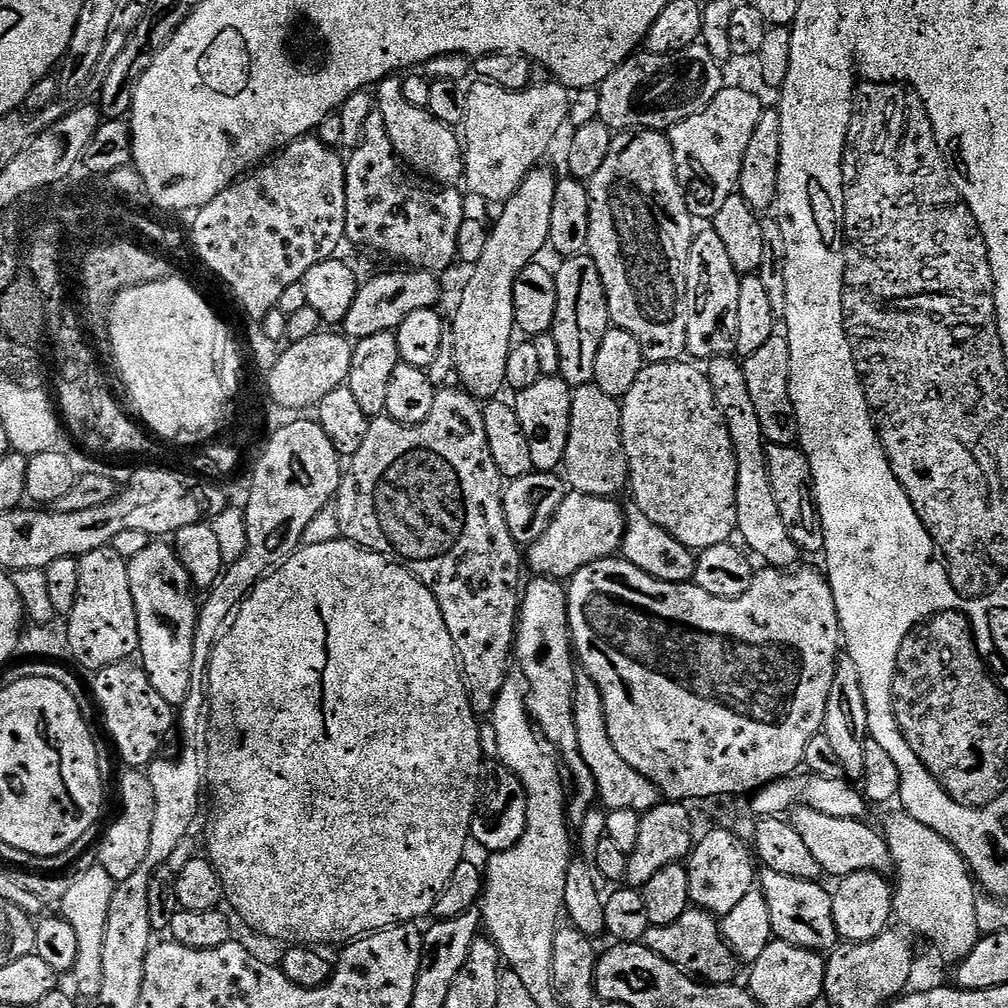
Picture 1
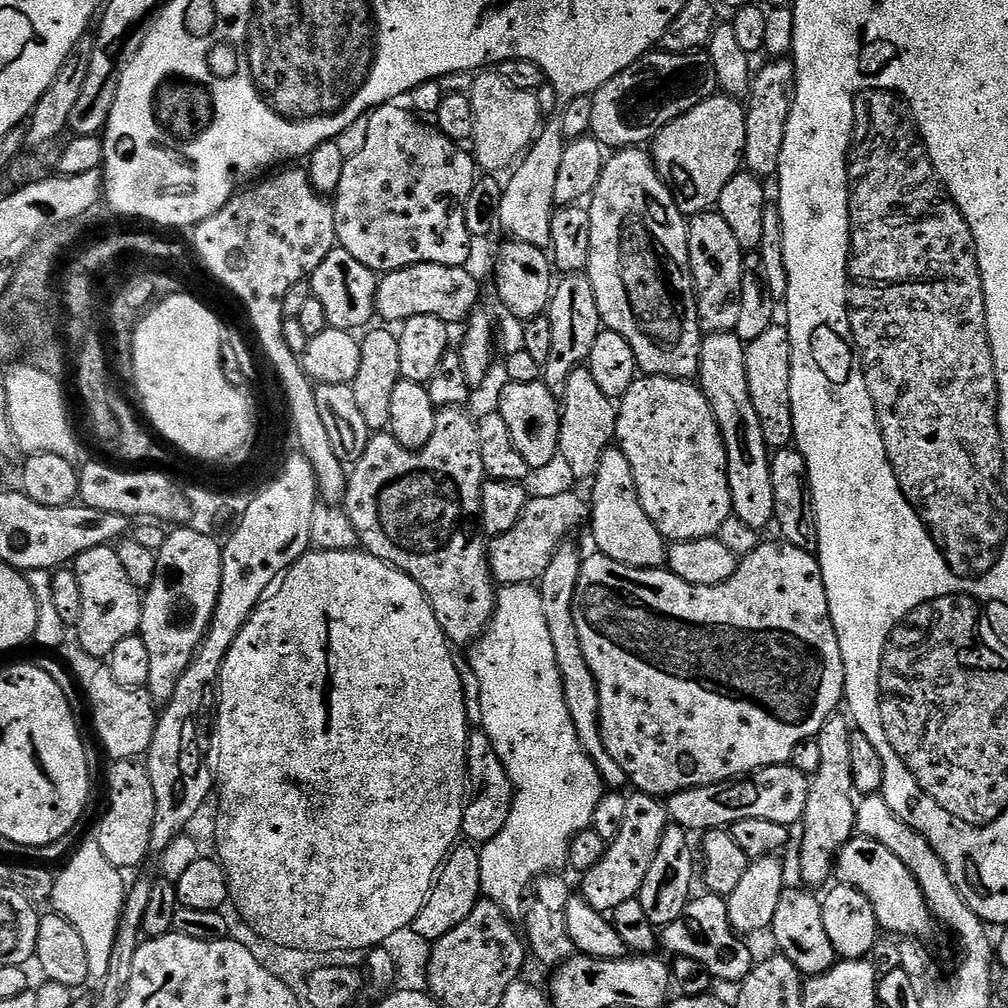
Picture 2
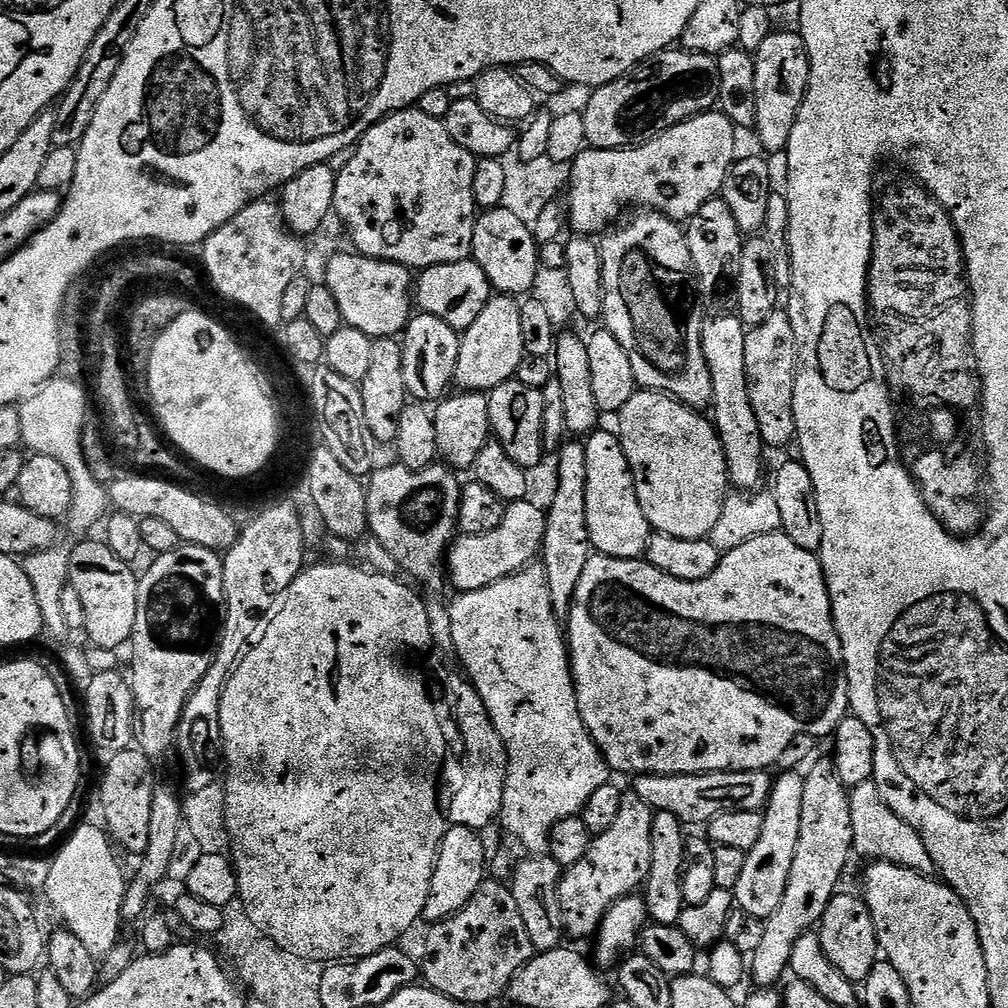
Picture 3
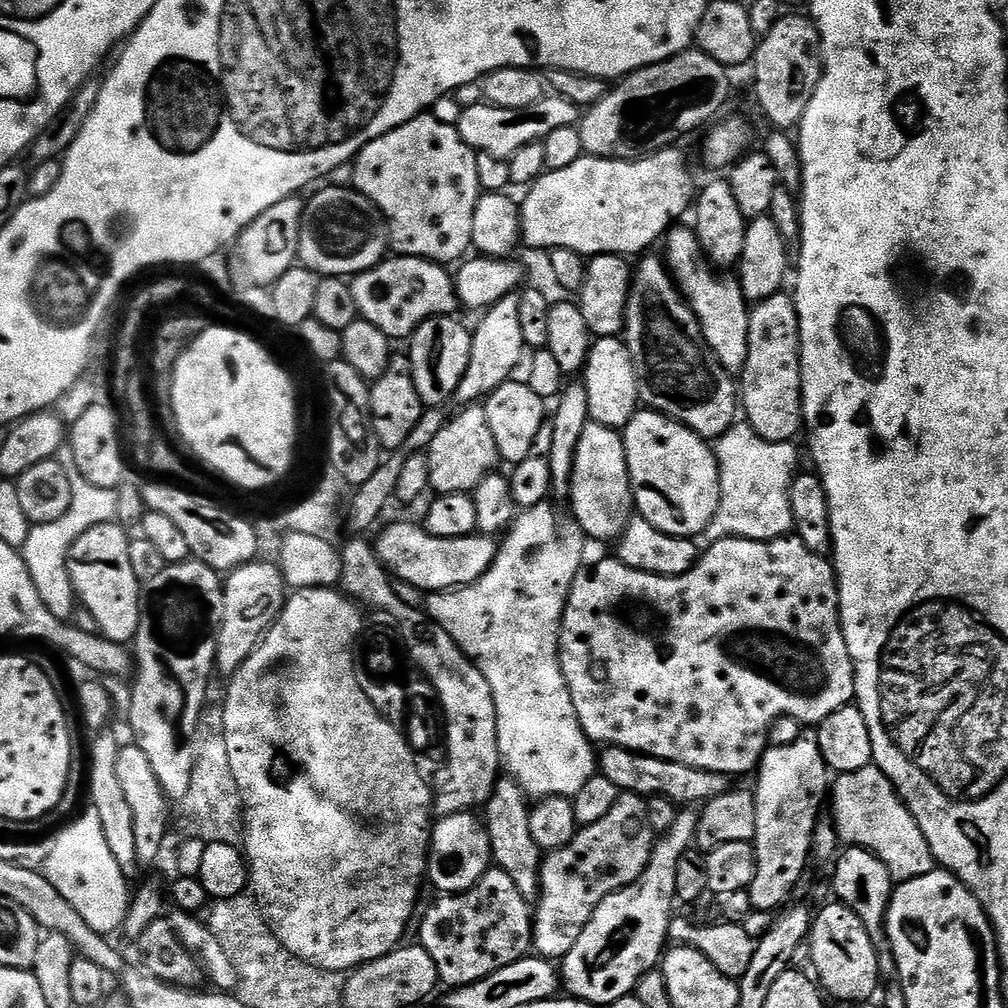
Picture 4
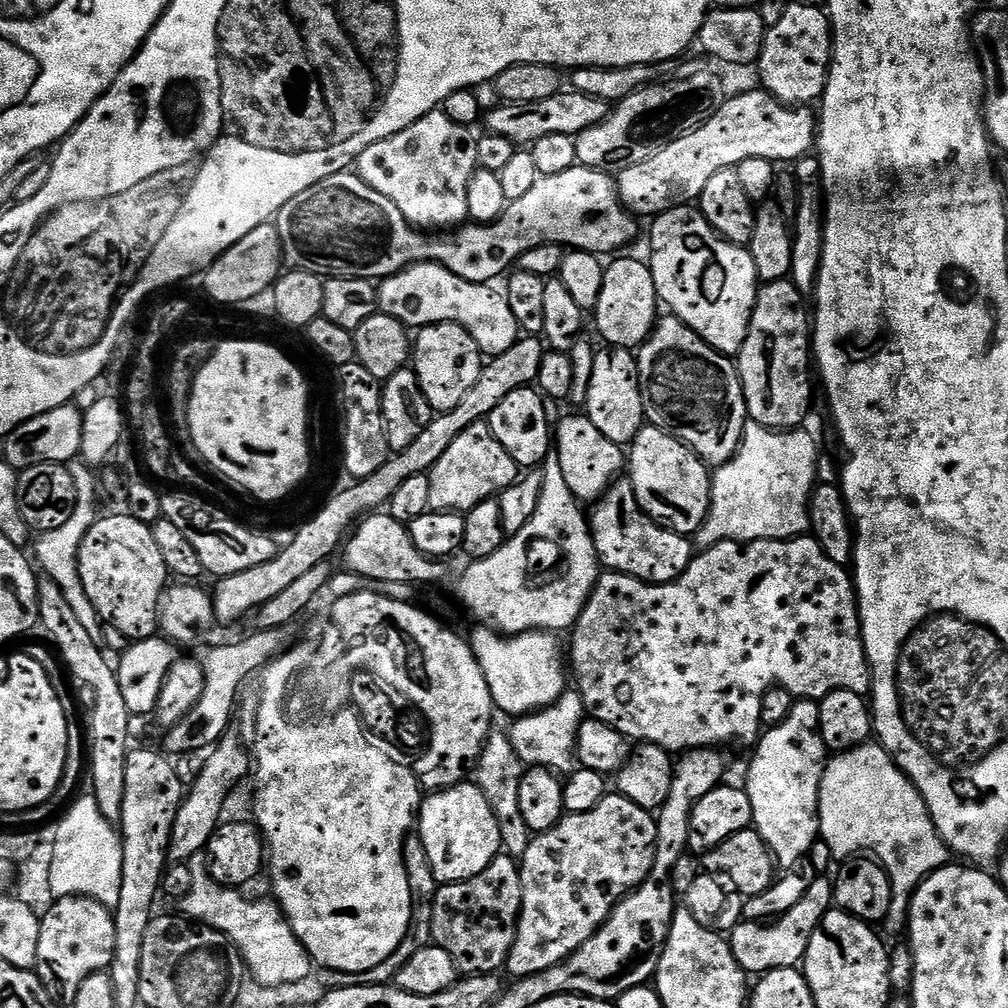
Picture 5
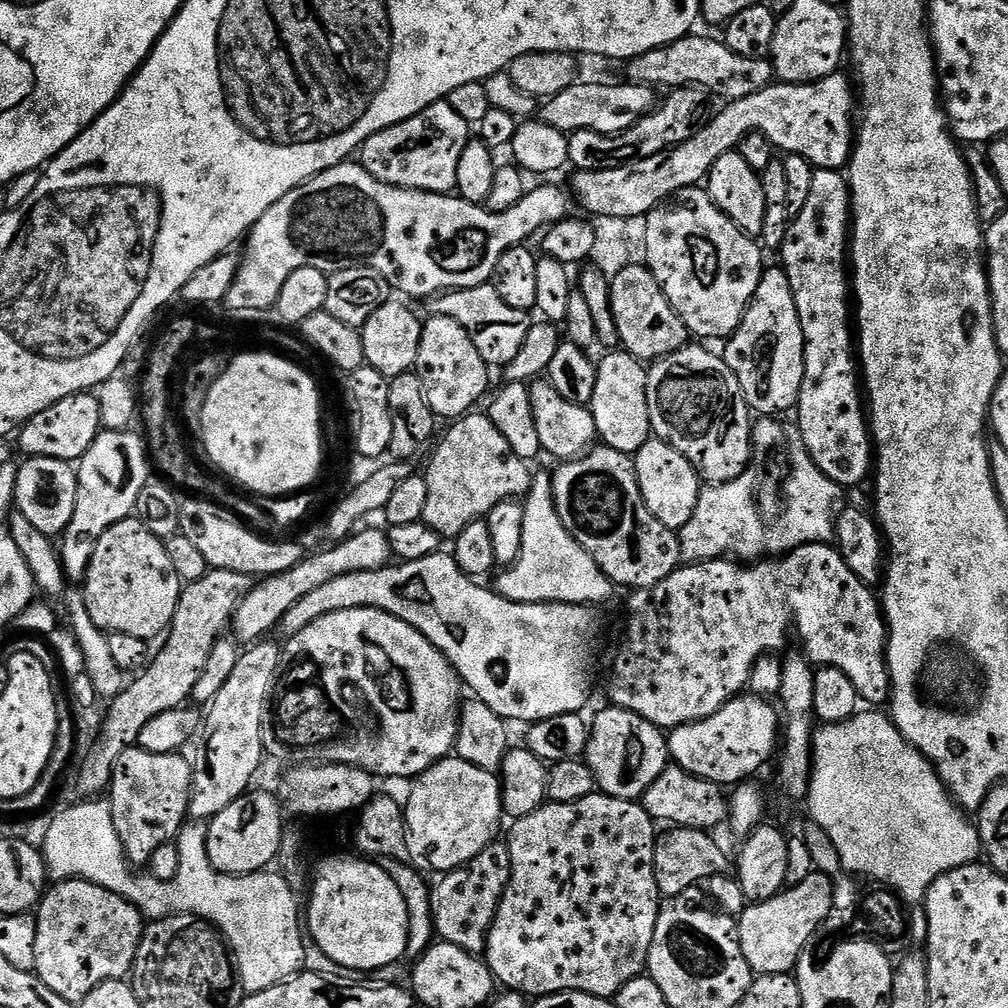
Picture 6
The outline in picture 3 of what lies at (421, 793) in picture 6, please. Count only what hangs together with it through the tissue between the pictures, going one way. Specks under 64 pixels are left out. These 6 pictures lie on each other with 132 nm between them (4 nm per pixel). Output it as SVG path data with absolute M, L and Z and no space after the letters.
M451 825L445 831L440 851L436 854L436 869L432 879L432 889L426 898L423 919L429 925L453 916L478 890L478 886L486 879L486 856L484 860L484 840L479 831L466 826Z

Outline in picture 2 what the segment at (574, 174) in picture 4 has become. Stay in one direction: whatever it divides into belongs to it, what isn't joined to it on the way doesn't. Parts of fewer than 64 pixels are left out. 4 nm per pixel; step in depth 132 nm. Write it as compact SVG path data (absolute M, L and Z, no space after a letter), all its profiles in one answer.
M723 94L703 100L694 106L694 110L667 124L650 144L656 172L667 182L677 206L688 218L716 205L726 182L741 171L745 150L745 105L739 99Z

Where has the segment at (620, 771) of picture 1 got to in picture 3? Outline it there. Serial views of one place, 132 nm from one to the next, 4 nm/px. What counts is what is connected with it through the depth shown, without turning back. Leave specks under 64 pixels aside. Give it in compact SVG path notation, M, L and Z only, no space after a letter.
M576 438L569 439L560 445L556 458L556 489L552 492L552 501L546 504L542 567L554 614L557 620L564 622L572 609L572 599L593 547L590 530L586 526L586 450L583 443Z

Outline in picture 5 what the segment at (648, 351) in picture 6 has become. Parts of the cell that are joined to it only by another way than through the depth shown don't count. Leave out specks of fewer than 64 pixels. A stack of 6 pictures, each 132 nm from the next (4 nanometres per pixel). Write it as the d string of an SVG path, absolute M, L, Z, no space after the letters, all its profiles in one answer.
M627 254L621 255L611 265L610 263L605 267L604 277L602 278L602 290L598 296L598 302L594 311L596 317L596 328L600 331L600 336L604 339L605 345L614 348L626 348L629 350L639 349L640 345L648 341L648 335L652 333L652 329L656 327L658 313L656 308L661 307L660 297L656 295L656 287L654 286L654 278L652 277L652 270L649 265L643 265L636 262L634 258Z

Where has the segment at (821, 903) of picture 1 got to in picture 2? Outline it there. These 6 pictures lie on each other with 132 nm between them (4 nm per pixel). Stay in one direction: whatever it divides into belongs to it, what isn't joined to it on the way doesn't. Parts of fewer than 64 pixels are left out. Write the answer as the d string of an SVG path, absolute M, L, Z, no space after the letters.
M785 887L784 892L778 898L778 911L774 914L774 922L770 929L770 936L776 939L779 955L790 958L794 966L800 971L800 975L807 978L821 976L829 972L836 963L838 957L834 946L830 946L830 938L826 934L826 925L822 922L821 897L815 896L815 891L807 887Z

